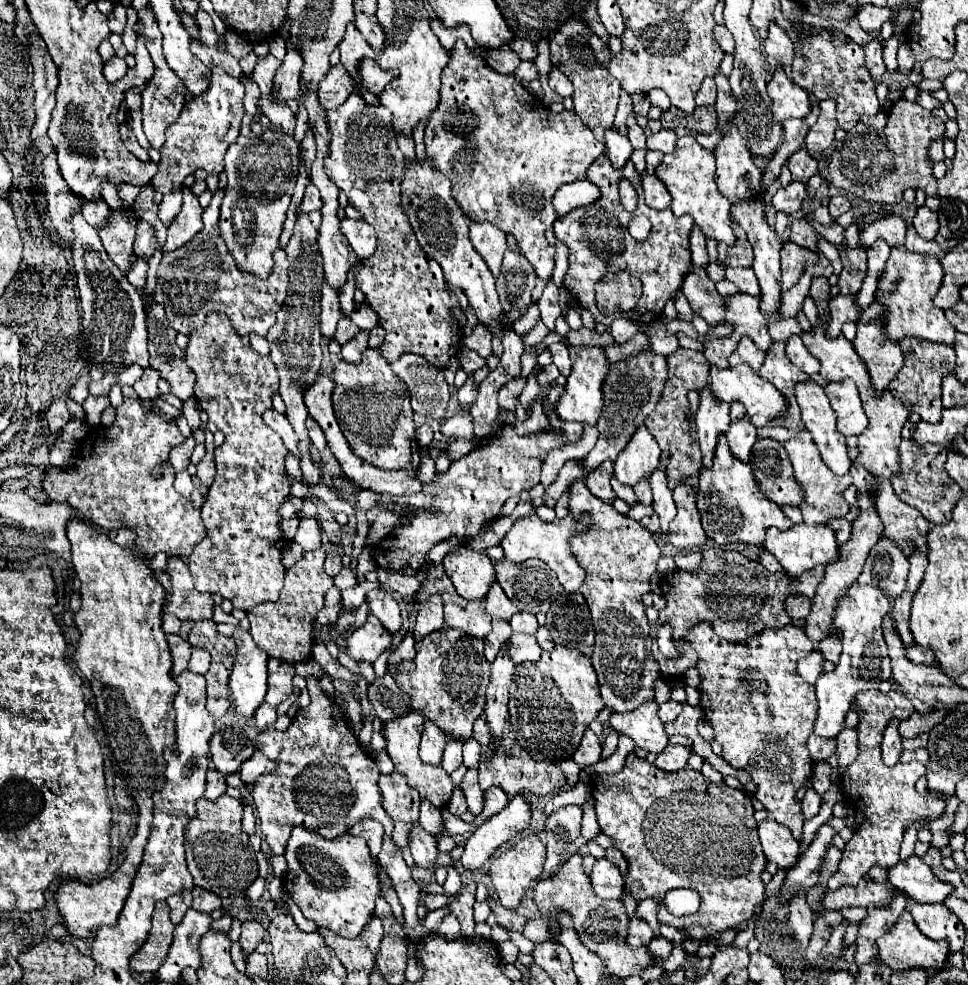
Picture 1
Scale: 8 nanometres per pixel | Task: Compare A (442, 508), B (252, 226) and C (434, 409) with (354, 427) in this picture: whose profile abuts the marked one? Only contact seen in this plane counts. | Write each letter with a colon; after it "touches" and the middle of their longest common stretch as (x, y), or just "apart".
A: touches (350, 445)
B: apart
C: touches (403, 383)

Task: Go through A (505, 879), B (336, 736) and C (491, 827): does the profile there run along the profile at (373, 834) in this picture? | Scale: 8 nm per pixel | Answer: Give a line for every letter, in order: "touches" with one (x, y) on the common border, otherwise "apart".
A: apart
B: touches (379, 825)
C: apart

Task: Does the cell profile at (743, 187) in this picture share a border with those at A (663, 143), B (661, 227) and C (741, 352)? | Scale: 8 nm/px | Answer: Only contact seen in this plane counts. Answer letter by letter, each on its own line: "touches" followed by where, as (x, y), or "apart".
A: apart
B: apart
C: apart

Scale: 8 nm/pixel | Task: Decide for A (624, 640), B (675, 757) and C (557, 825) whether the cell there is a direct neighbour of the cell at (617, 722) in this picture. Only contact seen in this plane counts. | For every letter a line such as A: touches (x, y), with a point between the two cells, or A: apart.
A: touches (634, 709)
B: touches (664, 749)
C: apart

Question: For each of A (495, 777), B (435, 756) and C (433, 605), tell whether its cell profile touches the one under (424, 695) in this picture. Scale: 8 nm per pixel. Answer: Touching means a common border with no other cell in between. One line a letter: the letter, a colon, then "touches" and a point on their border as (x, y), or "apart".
A: touches (474, 723)
B: touches (438, 725)
C: touches (431, 632)

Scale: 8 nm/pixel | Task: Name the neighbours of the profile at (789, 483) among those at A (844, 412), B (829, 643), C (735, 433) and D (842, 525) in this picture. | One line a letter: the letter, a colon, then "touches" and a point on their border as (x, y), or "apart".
A: apart
B: apart
C: touches (751, 451)
D: apart

